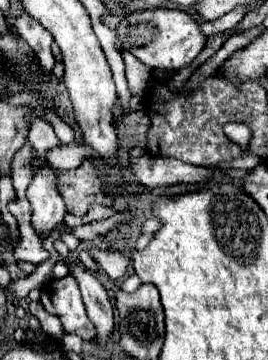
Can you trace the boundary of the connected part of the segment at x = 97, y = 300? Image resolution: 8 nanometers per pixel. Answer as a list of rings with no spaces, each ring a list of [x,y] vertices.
[[[71,266],[71,274],[79,282],[83,302],[87,308],[87,316],[95,324],[95,330],[97,330],[95,340],[99,344],[105,344],[113,332],[113,306],[109,302],[107,290],[83,266]]]

